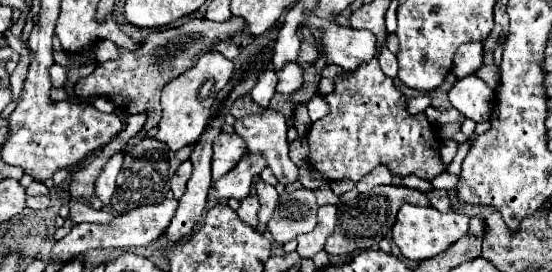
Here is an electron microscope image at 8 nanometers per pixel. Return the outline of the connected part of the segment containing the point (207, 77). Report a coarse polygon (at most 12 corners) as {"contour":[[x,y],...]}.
{"contour":[[216,51],[164,85],[158,141],[170,151],[206,129],[234,63]]}

